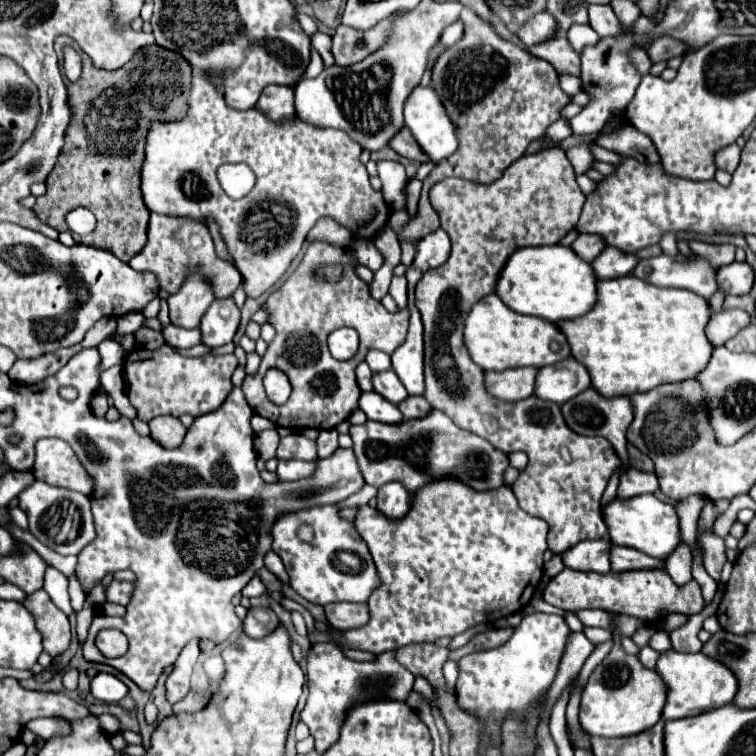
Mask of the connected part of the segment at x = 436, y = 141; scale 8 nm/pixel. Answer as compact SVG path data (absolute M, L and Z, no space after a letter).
M414 87L414 91L408 95L404 103L404 123L422 147L422 151L434 163L442 161L444 157L450 157L458 147L458 141L454 137L454 125L450 123L446 111L442 111L442 101L438 101L438 95L434 95L432 87Z

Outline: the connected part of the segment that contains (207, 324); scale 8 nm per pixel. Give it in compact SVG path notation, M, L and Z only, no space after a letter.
M232 297L214 299L200 321L202 343L210 347L220 347L232 343L236 331L240 327L240 307Z

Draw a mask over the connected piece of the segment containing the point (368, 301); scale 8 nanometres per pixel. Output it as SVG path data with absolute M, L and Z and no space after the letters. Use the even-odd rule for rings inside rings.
M316 241L308 247L298 269L264 303L264 307L270 311L270 323L276 329L276 337L268 345L260 369L254 375L244 377L242 391L252 411L274 421L278 427L286 427L290 431L300 431L306 427L334 429L338 423L346 421L358 409L358 399L362 393L356 380L356 365L364 361L370 349L380 349L390 355L406 339L408 311L406 309L398 309L396 313L386 311L380 301L370 297L368 285L360 277L356 277L354 265L356 263L344 249L336 249L328 243ZM332 263L344 265L342 281L338 283L314 281L312 271L320 265ZM338 327L354 327L360 335L358 353L348 361L336 361L326 345L328 335ZM270 367L280 367L280 371L284 371L290 377L292 395L284 405L274 405L272 401L266 399L262 377Z

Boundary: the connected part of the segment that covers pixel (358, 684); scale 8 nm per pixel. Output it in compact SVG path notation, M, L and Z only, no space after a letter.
M314 643L308 653L306 667L308 701L300 713L300 719L308 725L310 735L316 739L316 749L324 753L340 735L344 715L350 705L366 699L398 699L404 701L414 685L414 675L396 663L394 651L378 655L374 663L352 661L332 643Z

